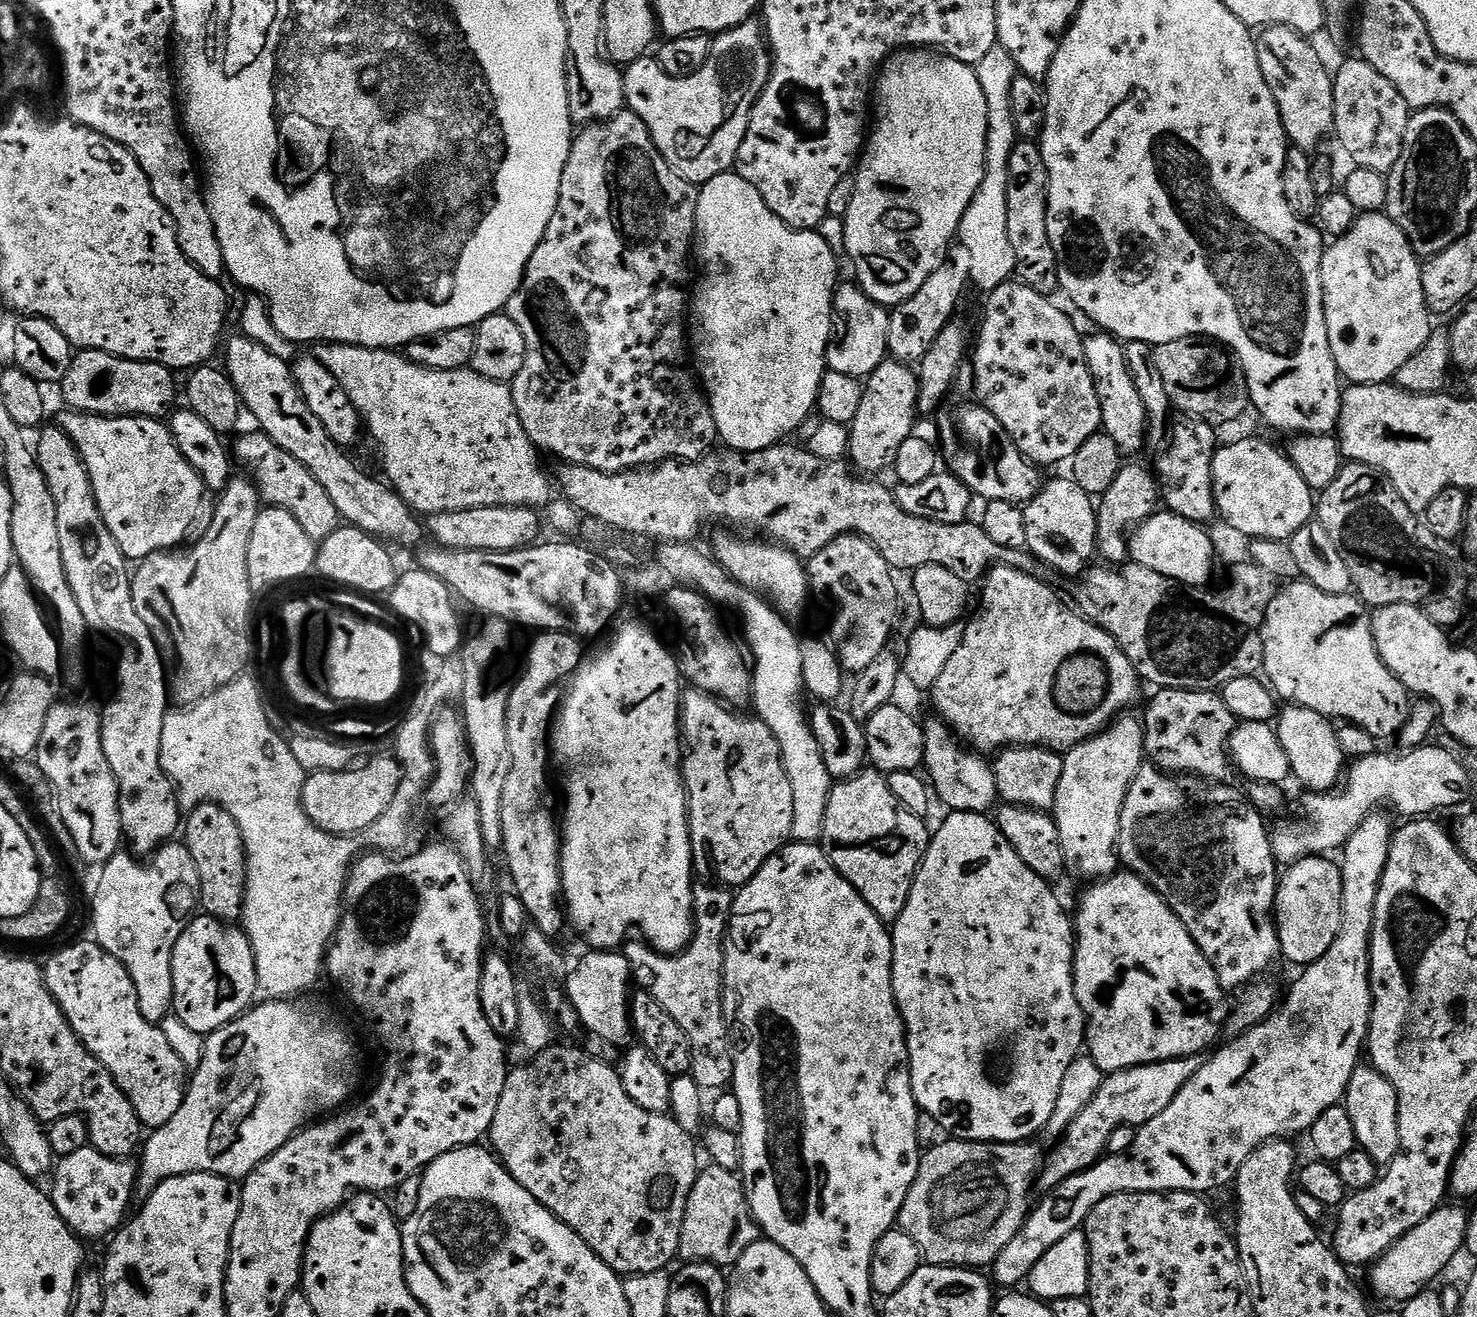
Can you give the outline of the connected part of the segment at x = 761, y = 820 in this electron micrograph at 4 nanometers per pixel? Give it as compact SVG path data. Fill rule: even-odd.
M688 690L683 693L680 702L680 731L682 733L682 771L684 773L684 789L688 791L688 829L692 839L692 866L697 873L704 876L717 876L721 885L732 890L739 890L762 870L762 866L774 853L779 852L785 844L792 840L794 826L794 790L790 786L790 778L784 769L782 754L778 746L778 738L770 734L770 726L762 722L755 714L749 716L727 703L721 702L713 693L703 690Z

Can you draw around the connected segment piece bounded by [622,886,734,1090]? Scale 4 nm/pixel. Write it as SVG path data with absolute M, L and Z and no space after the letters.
M727 887L695 889L692 907L696 931L692 943L682 952L661 954L647 943L623 945L624 957L633 969L652 975L651 999L664 1007L666 1014L686 1030L694 1054L690 1073L701 1090L724 1090L732 1082L730 1055L730 1025L724 1017L724 937L728 934L728 920L732 917L733 893Z

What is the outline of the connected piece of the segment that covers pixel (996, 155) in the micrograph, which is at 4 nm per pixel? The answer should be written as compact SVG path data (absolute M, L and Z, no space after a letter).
M999 46L990 50L980 64L975 65L978 82L982 82L982 94L986 94L988 111L988 141L986 142L986 162L982 186L978 194L966 206L958 233L959 247L970 253L971 283L977 284L984 294L998 286L1009 283L1016 270L1014 246L1010 246L1010 230L1006 226L1006 190L1008 189L1008 167L1010 154L1018 143L1014 114L1010 114L1010 86L1018 74L1014 58Z

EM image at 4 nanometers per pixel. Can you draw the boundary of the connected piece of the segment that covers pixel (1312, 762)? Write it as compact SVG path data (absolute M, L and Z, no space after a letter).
M1288 706L1279 713L1278 719L1275 721L1274 727L1278 738L1282 742L1282 750L1286 750L1286 758L1292 767L1291 775L1297 776L1302 783L1308 787L1309 793L1331 792L1333 788L1341 783L1342 777L1346 772L1346 757L1342 750L1342 746L1338 742L1337 725L1329 720L1327 716L1318 714L1309 708L1297 708Z

